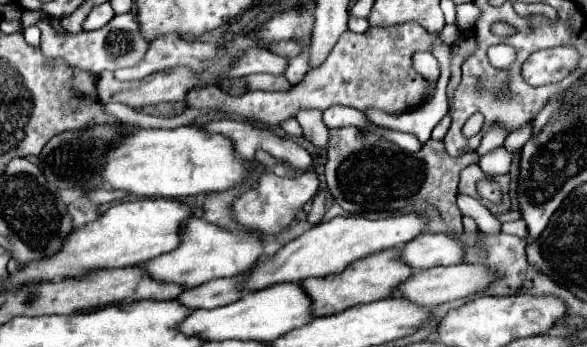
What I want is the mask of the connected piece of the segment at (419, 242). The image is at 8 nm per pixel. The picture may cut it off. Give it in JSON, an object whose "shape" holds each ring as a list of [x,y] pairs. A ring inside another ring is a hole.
{"shape":[[[420,234],[414,242],[400,248],[400,258],[414,270],[458,264],[464,254],[464,244],[446,234]]]}

